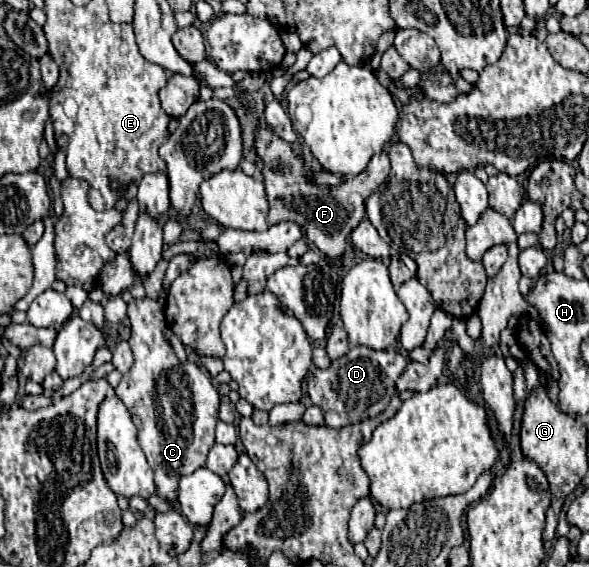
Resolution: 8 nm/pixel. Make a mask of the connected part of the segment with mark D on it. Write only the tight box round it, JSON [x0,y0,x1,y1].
[307,346,407,428]

